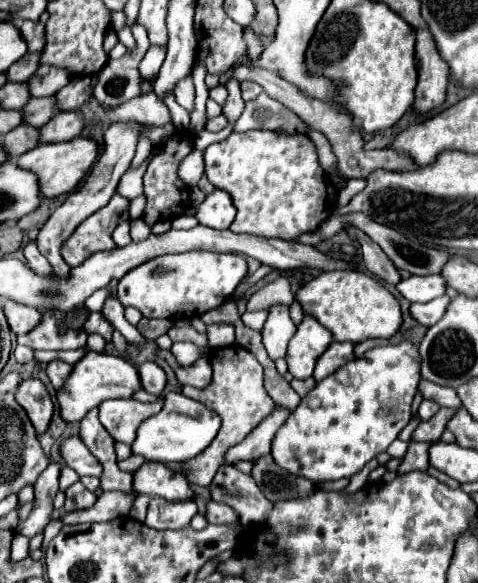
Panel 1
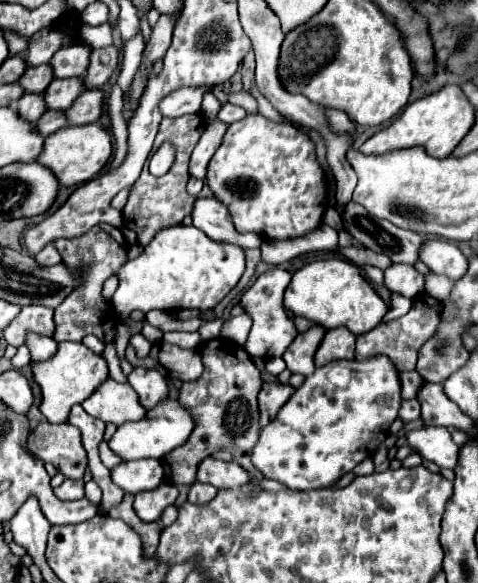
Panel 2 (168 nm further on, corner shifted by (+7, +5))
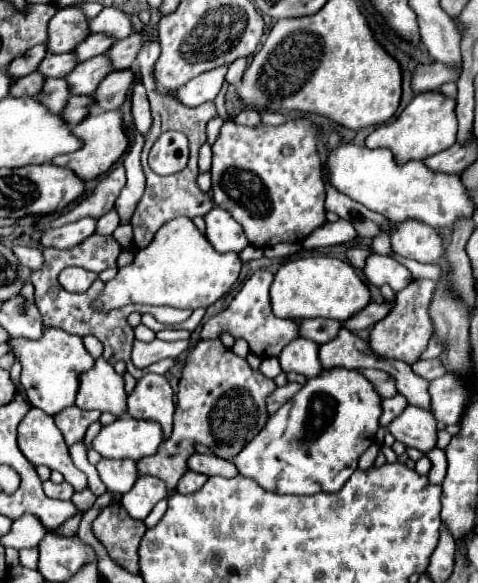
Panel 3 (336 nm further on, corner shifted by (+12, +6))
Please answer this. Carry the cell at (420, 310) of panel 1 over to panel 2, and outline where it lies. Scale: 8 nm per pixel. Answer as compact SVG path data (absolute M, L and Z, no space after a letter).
M395 293L395 295L391 297L391 307L389 307L389 311L387 311L387 315L385 315L383 321L389 321L389 319L395 319L395 317L401 317L401 315L405 315L411 307L413 307L413 305L411 305L411 299L405 299L403 295Z

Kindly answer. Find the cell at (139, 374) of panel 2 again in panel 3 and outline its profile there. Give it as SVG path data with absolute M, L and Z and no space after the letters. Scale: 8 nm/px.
M146 374L138 380L134 392L128 396L126 414L136 420L154 420L162 426L164 440L172 434L172 414L174 414L174 392L164 376Z

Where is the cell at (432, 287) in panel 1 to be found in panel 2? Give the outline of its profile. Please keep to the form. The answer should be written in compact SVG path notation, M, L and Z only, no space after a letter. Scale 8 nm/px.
M391 265L385 271L385 287L391 293L401 293L403 297L417 297L425 291L425 277L413 265Z

